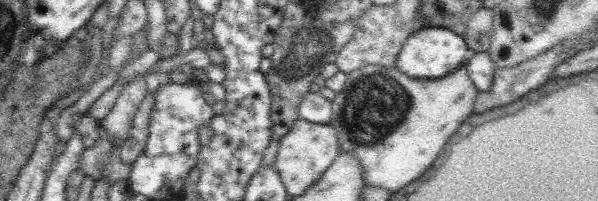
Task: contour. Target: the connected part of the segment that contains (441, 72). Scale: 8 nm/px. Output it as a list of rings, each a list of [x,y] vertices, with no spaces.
[[[421,27],[412,32],[399,52],[396,67],[411,78],[441,79],[459,69],[468,59],[470,49],[465,39],[445,27]]]

